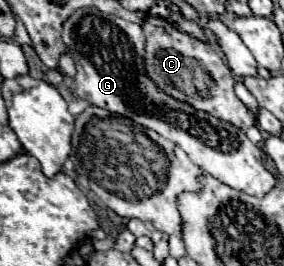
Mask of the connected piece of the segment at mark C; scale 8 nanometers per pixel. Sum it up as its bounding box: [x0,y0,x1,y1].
[142,17,256,129]

